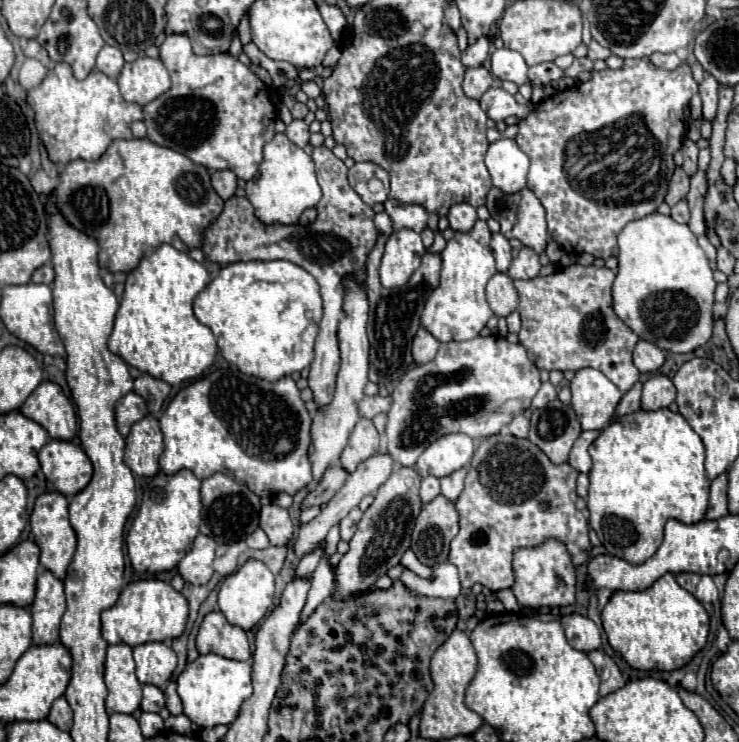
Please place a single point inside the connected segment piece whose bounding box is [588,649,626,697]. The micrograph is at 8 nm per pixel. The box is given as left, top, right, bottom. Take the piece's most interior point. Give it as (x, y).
(611, 679)

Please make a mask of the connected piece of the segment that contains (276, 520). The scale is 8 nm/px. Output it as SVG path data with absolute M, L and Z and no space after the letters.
M266 505L260 511L260 527L268 535L272 545L286 545L292 539L292 521L286 509L278 505Z

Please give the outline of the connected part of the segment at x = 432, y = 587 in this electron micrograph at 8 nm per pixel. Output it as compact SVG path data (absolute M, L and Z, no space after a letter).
M442 563L434 569L432 581L420 579L410 569L404 569L402 583L416 595L426 597L442 597L442 599L456 599L460 595L460 579L458 579L458 567L452 563Z

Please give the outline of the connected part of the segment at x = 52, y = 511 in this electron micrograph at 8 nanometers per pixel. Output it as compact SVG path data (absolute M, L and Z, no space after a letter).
M42 493L36 499L34 511L30 515L30 529L34 535L34 543L40 547L40 565L58 575L58 579L64 579L66 567L70 565L74 551L76 551L76 535L68 521L68 499L60 493Z

